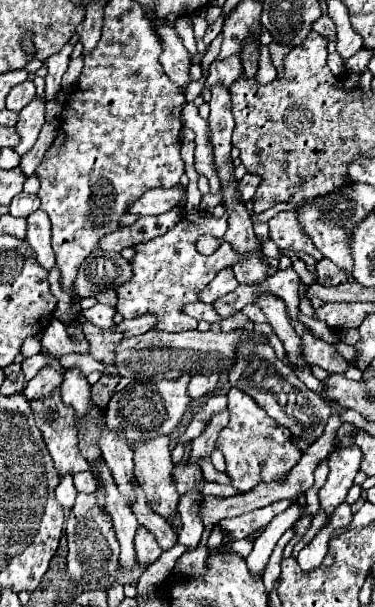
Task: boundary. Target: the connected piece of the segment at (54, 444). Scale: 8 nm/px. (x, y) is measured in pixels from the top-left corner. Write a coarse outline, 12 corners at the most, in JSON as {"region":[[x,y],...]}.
{"region":[[58,389],[30,401],[58,475],[86,471]]}

